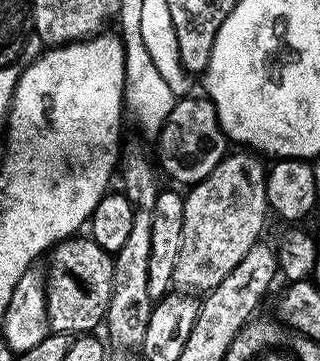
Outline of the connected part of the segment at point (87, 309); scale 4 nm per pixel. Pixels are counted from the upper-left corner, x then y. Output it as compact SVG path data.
M72 237L56 243L46 260L47 276L47 318L52 332L78 337L84 333L94 332L95 326L102 324L107 318L110 297L113 294L114 258L112 252L101 249L90 237Z

